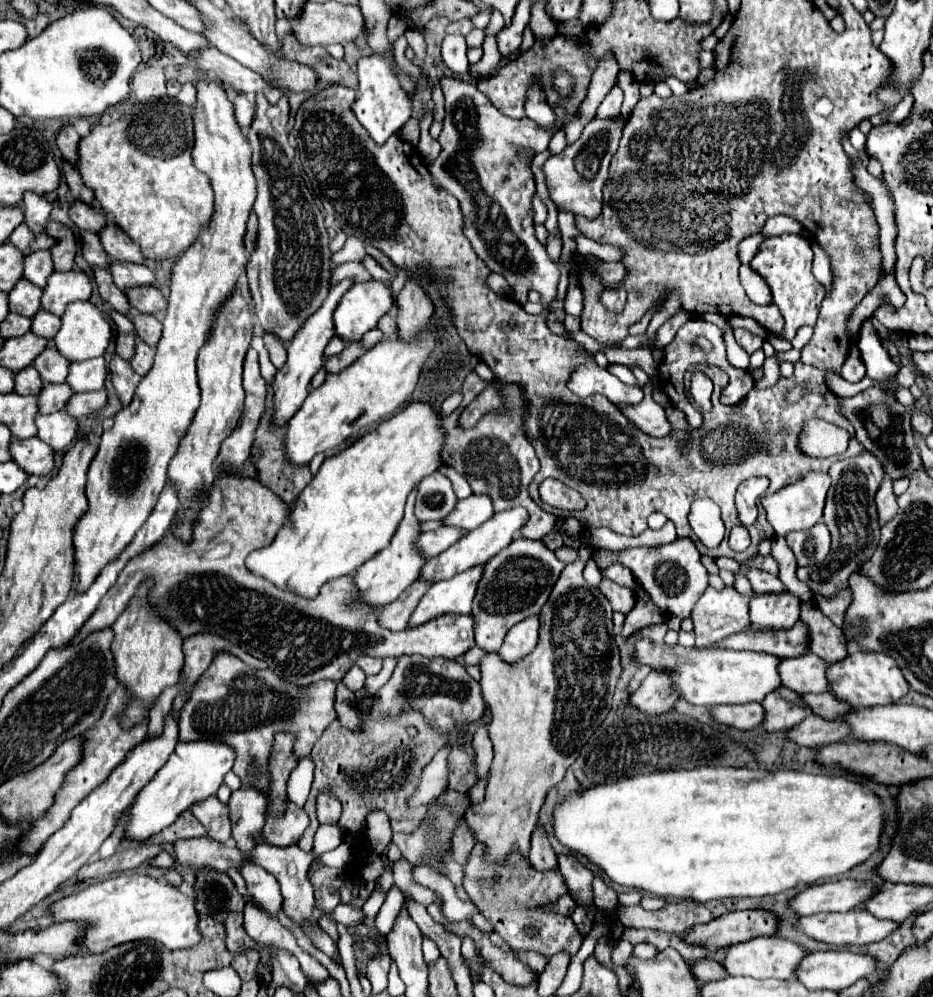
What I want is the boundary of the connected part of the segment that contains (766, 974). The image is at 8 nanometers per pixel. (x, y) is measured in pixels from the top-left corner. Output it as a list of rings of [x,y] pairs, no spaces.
[[[756,937],[746,943],[732,945],[730,951],[724,955],[722,965],[730,975],[748,975],[754,979],[792,979],[796,977],[796,969],[802,963],[802,959],[810,955],[808,949],[804,949],[798,943],[792,943],[788,939],[780,937]]]

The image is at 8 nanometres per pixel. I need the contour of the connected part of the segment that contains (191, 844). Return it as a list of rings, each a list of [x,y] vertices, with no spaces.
[[[210,837],[178,839],[172,843],[172,849],[178,863],[190,865],[196,871],[202,869],[224,871],[230,865],[240,867],[242,863],[242,853],[236,849],[236,843],[232,839],[226,843],[220,843]]]

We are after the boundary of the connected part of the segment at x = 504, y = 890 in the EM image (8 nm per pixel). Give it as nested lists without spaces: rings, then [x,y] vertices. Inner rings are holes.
[[[462,819],[452,835],[450,859],[460,865],[466,865],[466,861],[468,861],[468,865],[466,865],[466,893],[476,907],[480,905],[478,913],[484,915],[492,923],[494,931],[498,935],[502,935],[502,939],[506,939],[512,949],[520,949],[520,951],[530,949],[530,951],[548,955],[548,941],[558,941],[558,935],[578,933],[571,917],[544,911],[544,905],[554,903],[560,896],[568,893],[566,881],[558,869],[536,871],[520,853],[510,853],[502,866],[490,865],[485,857],[486,847],[482,843],[472,841],[470,829]],[[468,855],[470,855],[469,859]],[[486,877],[499,878],[498,885],[480,887],[478,881],[486,879]],[[490,917],[496,917],[496,919],[490,919]]]

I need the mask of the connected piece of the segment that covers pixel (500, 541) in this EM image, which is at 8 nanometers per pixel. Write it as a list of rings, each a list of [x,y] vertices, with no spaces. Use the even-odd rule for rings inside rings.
[[[514,507],[514,509],[506,509],[506,511],[496,513],[486,523],[482,523],[480,527],[476,527],[474,531],[470,531],[468,535],[464,535],[450,549],[446,549],[442,555],[438,555],[434,559],[428,559],[426,565],[422,567],[424,579],[436,583],[438,579],[450,579],[454,573],[466,571],[466,569],[474,567],[474,565],[488,563],[488,559],[492,559],[494,555],[498,555],[502,549],[506,549],[514,541],[516,533],[526,525],[526,521],[528,521],[528,511],[524,507]]]

